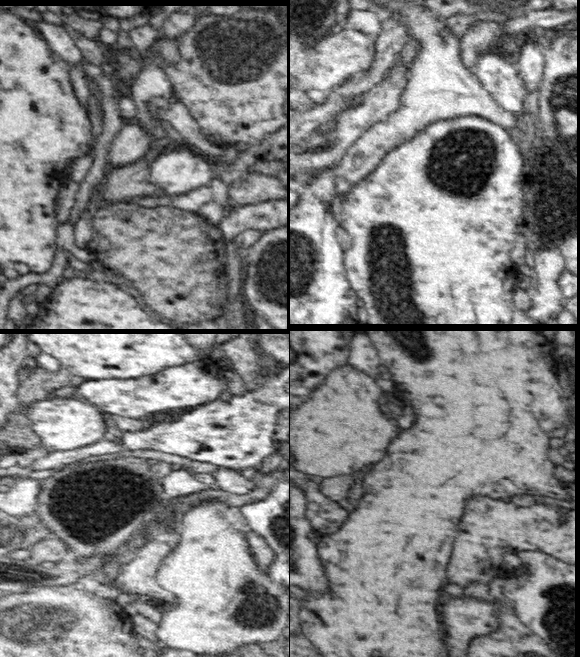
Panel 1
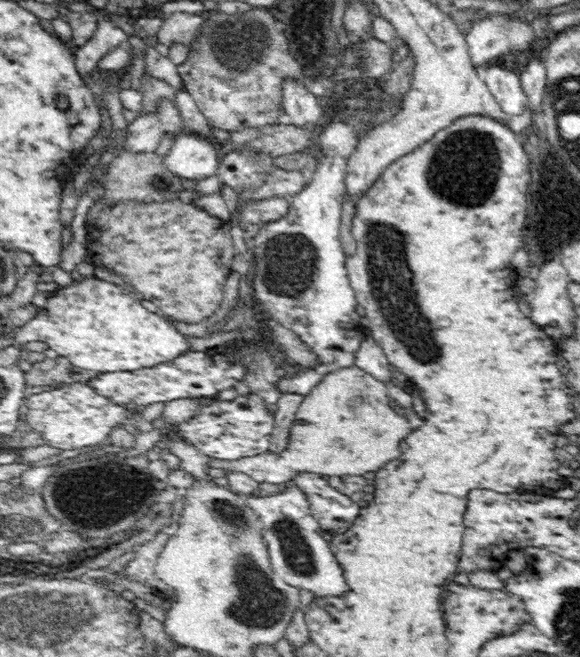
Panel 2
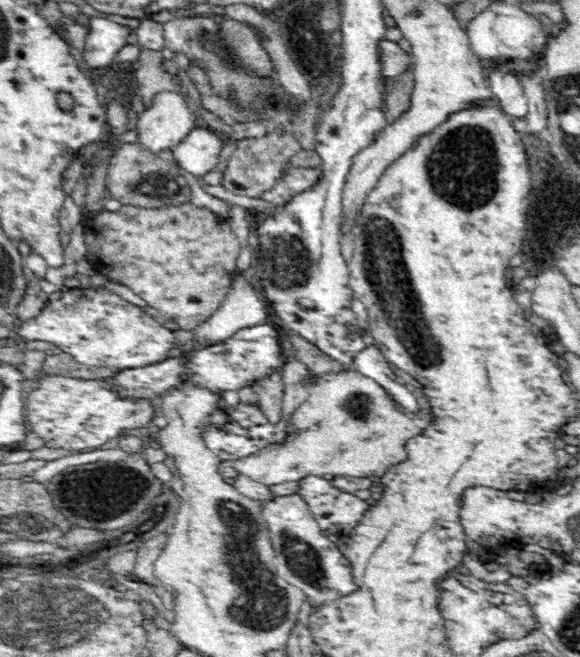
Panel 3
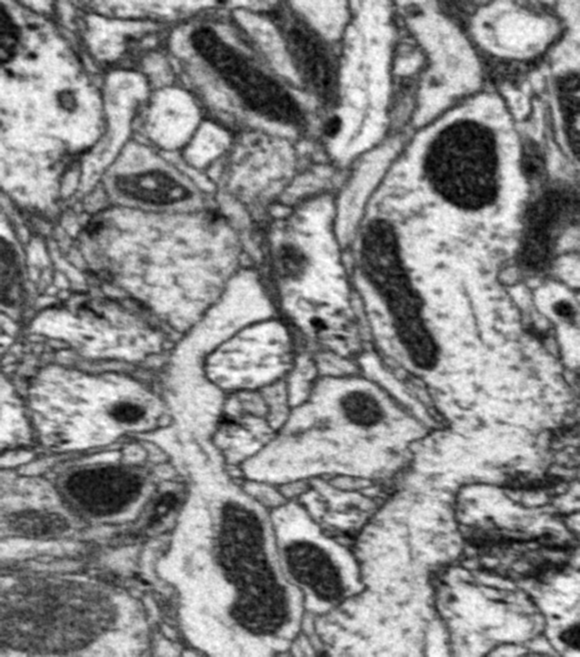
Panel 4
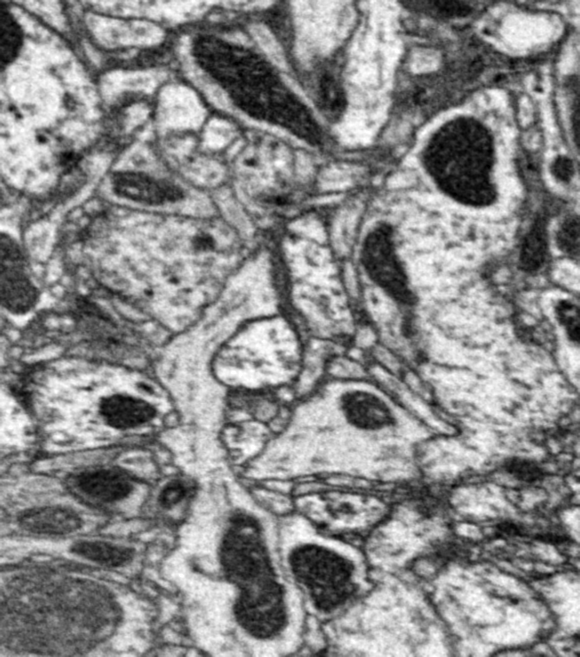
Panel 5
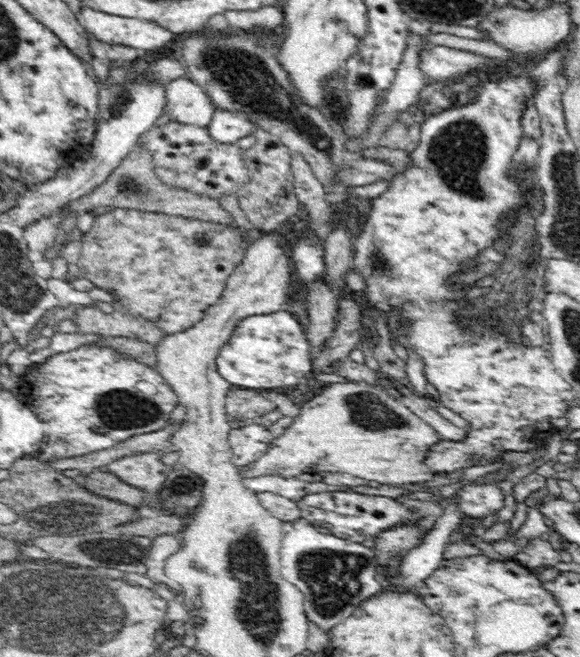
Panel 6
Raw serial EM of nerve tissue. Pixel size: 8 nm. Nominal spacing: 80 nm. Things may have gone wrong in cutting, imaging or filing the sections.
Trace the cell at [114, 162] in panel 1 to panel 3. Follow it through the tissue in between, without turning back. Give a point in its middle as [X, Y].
[162, 128]

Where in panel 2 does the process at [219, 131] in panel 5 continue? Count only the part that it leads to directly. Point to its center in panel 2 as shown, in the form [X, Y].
[191, 158]

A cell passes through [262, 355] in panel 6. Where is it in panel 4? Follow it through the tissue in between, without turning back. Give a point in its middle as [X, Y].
[259, 355]

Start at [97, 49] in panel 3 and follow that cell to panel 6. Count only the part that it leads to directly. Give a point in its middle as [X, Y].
[121, 31]

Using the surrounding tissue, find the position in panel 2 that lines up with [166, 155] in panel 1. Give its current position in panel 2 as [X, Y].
[169, 150]

